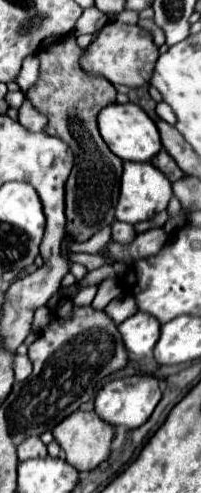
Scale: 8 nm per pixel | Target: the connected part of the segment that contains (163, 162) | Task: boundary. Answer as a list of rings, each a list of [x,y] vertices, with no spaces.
[[[161,150],[161,152],[151,160],[151,164],[153,164],[155,168],[159,168],[171,182],[175,182],[175,180],[179,180],[179,178],[185,176],[185,174],[179,170],[179,166],[175,164],[175,160],[171,160],[171,156],[169,156],[165,150]]]

